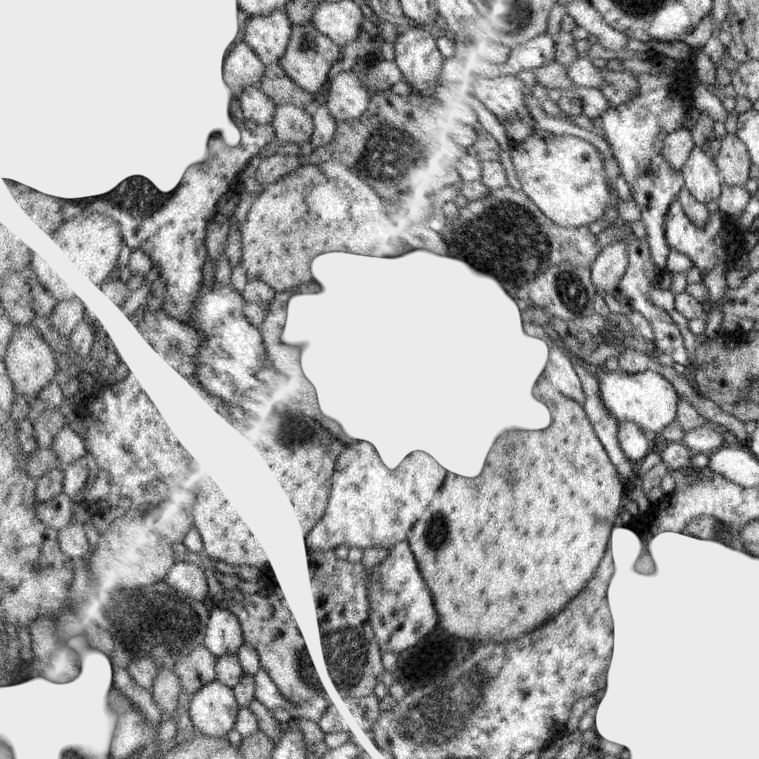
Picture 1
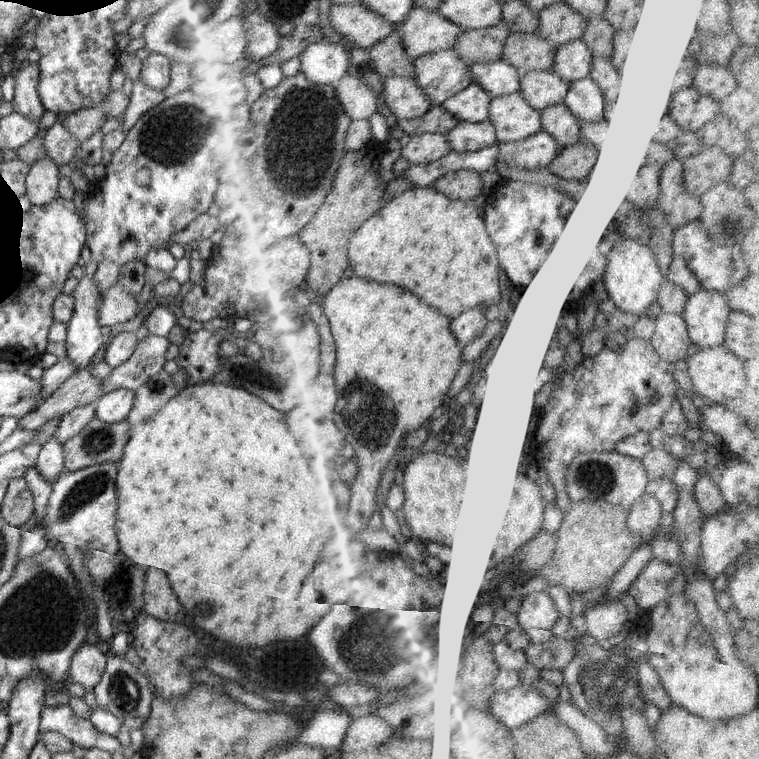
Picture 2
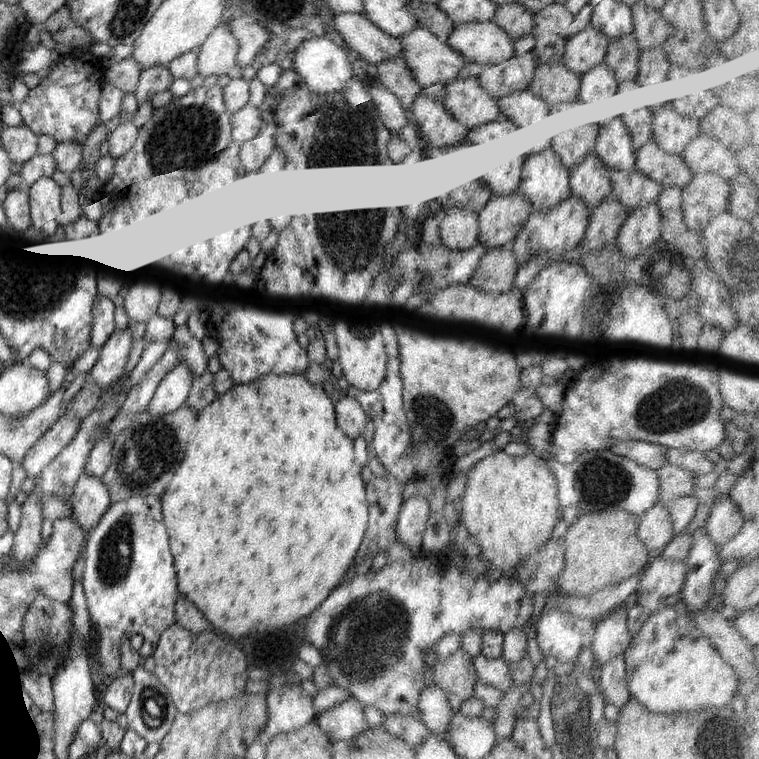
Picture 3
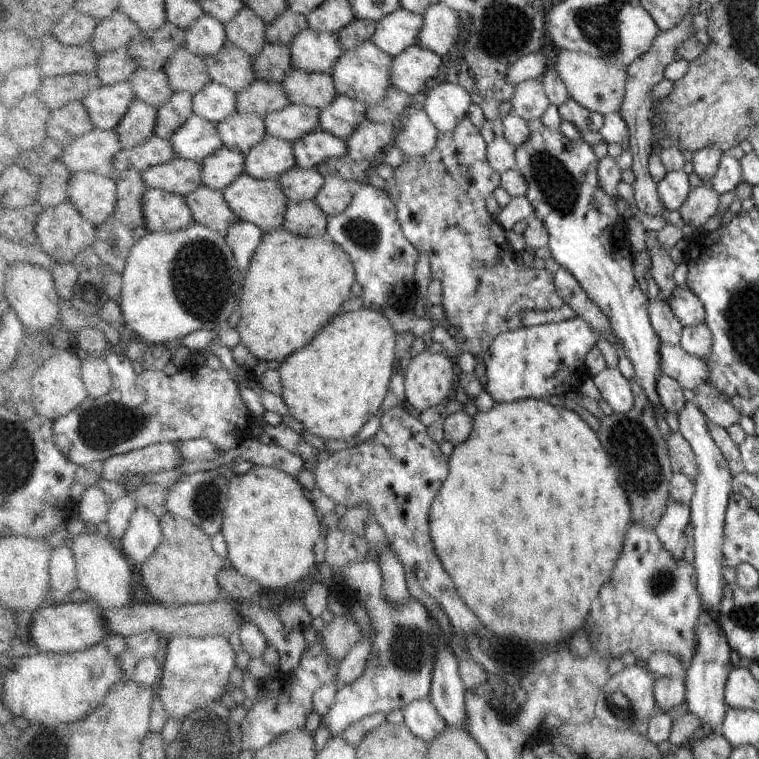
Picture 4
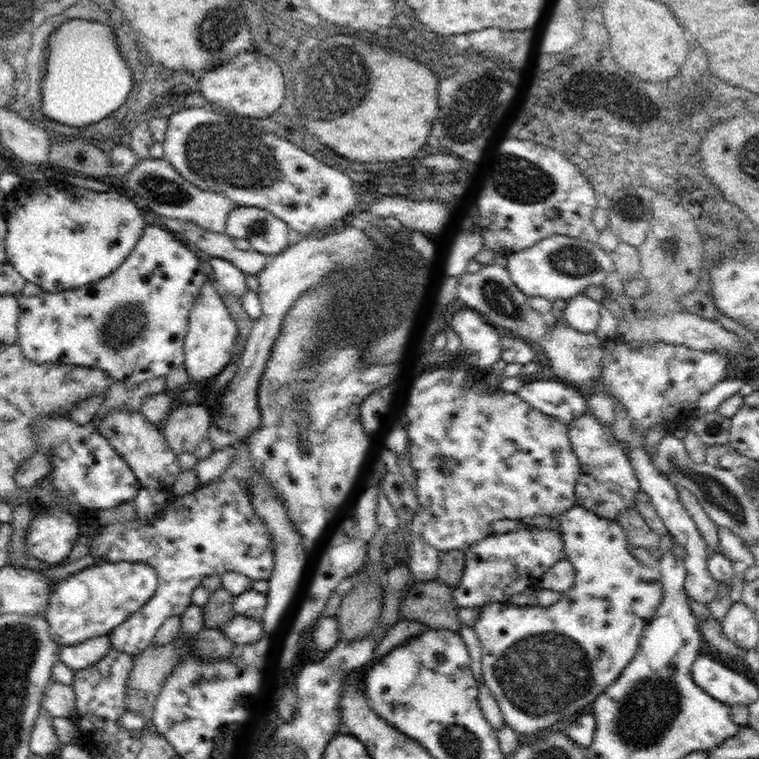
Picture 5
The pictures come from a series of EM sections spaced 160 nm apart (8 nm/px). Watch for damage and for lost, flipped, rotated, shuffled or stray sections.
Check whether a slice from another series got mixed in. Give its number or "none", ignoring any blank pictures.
5

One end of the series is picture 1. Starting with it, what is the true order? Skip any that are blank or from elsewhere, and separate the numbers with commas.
1, 2, 3, 4

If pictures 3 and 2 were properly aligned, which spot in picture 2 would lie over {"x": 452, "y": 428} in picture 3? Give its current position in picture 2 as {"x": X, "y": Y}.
{"x": 387, "y": 429}

